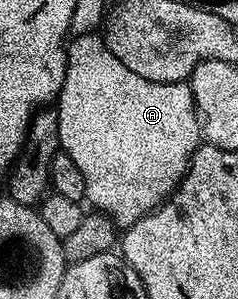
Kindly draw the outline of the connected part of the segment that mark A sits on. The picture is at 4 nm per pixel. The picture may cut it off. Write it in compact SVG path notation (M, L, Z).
M92 33L92 114L72 114L72 118L80 118L80 122L84 122L84 118L92 118L92 134L80 134L80 138L76 138L76 134L72 134L72 138L68 138L68 114L61 114L56 110L58 116L58 136L60 137L60 150L70 156L70 160L74 160L74 164L82 171L82 180L86 180L86 192L84 197L87 203L90 203L99 213L107 215L119 227L127 228L132 226L142 216L150 214L164 201L171 197L176 187L183 181L183 176L188 170L189 160L192 158L196 147L201 143L199 122L196 116L196 106L193 104L192 89L189 83L156 83L150 82L136 73L129 70L123 65L110 50L108 50L104 39L97 33Z

